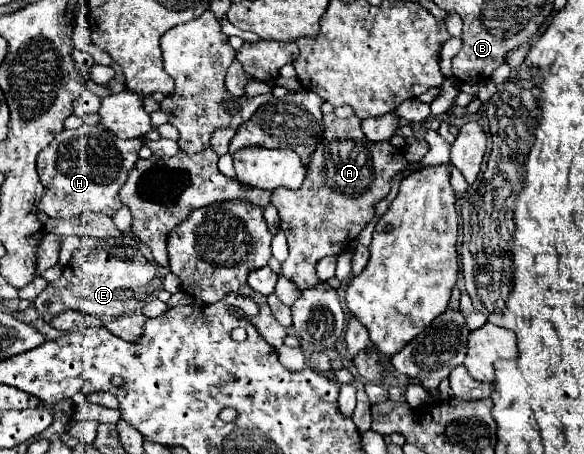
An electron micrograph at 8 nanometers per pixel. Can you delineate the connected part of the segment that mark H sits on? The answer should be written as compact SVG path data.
M82 124L76 130L62 130L52 140L52 144L38 154L36 168L40 182L46 188L46 194L40 200L38 208L42 208L42 212L46 212L48 216L62 218L80 216L86 212L102 212L106 216L114 216L122 206L118 192L126 182L128 172L136 164L140 148L140 138L122 140L102 124Z

